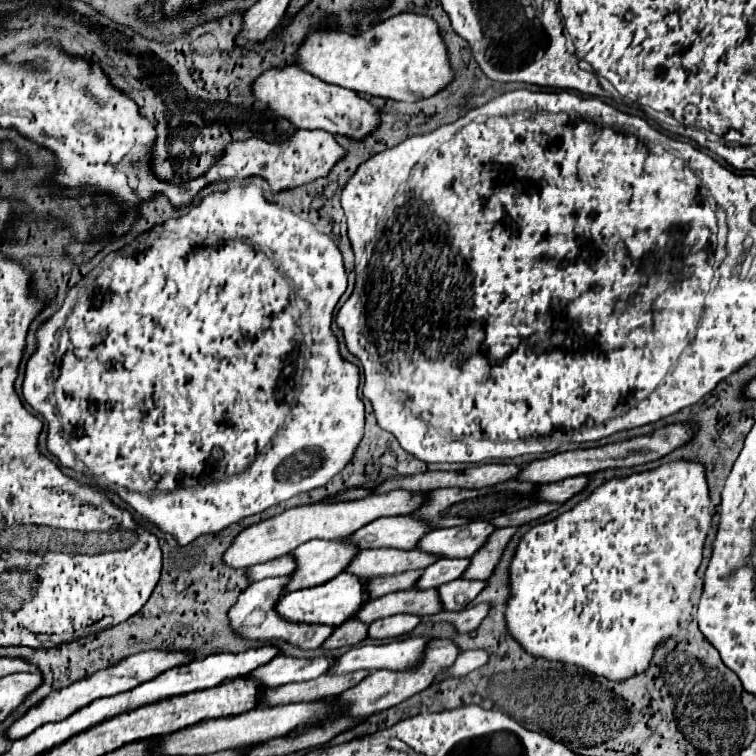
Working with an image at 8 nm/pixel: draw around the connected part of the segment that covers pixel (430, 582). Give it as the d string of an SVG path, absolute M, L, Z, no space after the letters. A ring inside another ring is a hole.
M440 558L434 564L426 566L422 570L422 576L414 582L414 590L428 590L438 588L440 584L446 584L450 580L456 580L462 576L464 568L468 566L468 558L456 560L456 558Z

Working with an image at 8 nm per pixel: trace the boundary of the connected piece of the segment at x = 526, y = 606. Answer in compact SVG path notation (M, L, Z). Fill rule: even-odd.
M686 458L662 464L654 470L630 474L624 478L610 478L602 486L598 486L590 496L580 500L568 514L558 514L554 520L534 524L520 540L514 558L510 560L510 580L508 580L508 590L510 598L506 600L504 608L504 620L506 620L506 630L508 634L524 648L526 654L534 658L544 658L544 660L556 660L562 664L574 664L584 668L590 674L604 676L612 682L624 682L636 674L642 674L648 670L650 660L654 658L656 648L674 636L678 632L678 622L684 604L690 600L692 590L694 590L694 580L696 580L696 570L702 562L702 552L706 544L708 530L712 526L712 512L710 512L710 494L708 494L708 482L706 482L706 466L702 462L692 462Z

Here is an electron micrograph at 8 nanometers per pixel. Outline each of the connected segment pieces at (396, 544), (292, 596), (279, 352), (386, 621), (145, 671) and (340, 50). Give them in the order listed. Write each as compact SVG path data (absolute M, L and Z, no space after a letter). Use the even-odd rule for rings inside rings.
M392 516L372 520L358 532L350 534L346 540L356 544L360 550L364 548L400 548L410 550L420 536L428 532L420 520L412 520L412 516Z
M340 574L316 588L304 588L304 590L296 590L296 592L288 592L280 596L274 610L286 622L340 626L342 622L352 618L356 614L356 608L360 608L360 604L366 600L368 598L364 596L364 580L350 574Z
M248 184L248 186L242 186L242 188L228 188L228 190L212 192L212 194L204 196L202 200L198 200L196 204L192 204L190 210L186 210L186 212L180 214L178 218L170 218L170 220L166 220L164 224L154 226L152 230L148 230L148 232L144 232L144 234L140 234L140 236L136 236L130 244L126 244L126 246L120 248L118 252L108 254L88 276L84 276L76 286L72 286L72 288L68 290L66 300L64 300L64 304L60 306L60 310L58 310L52 318L48 318L46 322L42 322L40 328L36 330L36 344L38 344L38 346L36 346L36 352L28 358L26 376L24 376L24 384L22 384L22 392L24 392L26 402L28 402L28 404L44 418L44 422L48 424L46 448L60 460L62 466L66 466L66 468L70 468L70 470L76 470L76 472L82 472L86 478L92 478L98 486L102 486L102 488L106 488L106 490L118 494L126 504L130 504L130 506L136 510L136 514L140 514L146 522L152 522L160 532L170 534L174 540L178 540L178 544L188 544L188 542L192 542L194 538L198 538L198 536L202 536L202 534L218 532L218 530L222 530L224 526L228 526L228 524L232 524L232 522L238 522L238 520L244 518L244 516L258 514L258 512L262 512L262 510L266 510L266 508L270 508L270 506L274 506L274 504L278 504L278 502L284 502L284 500L288 500L288 498L292 498L292 496L296 496L296 494L310 492L310 490L314 490L314 488L318 488L318 486L324 486L332 476L336 476L336 474L340 472L340 468L344 468L344 464L348 464L348 462L352 460L356 448L360 446L360 442L362 442L362 438L364 438L364 404L362 404L362 400L358 398L358 382L360 382L358 366L346 362L346 360L340 356L340 344L338 344L338 338L336 338L336 334L334 334L334 330L332 330L334 308L336 308L336 304L338 304L338 298L340 298L340 296L344 294L344 290L346 290L346 278L348 278L346 268L344 268L344 260L342 260L342 252L340 252L340 248L336 248L336 246L338 246L338 244L336 244L330 236L322 234L310 220L300 218L298 214L294 214L292 210L284 208L284 206L278 204L278 202L266 200L264 190L262 190L260 186ZM198 228L212 228L212 232L216 232L218 236L228 236L228 238L232 238L232 236L244 236L244 238L252 240L252 244L250 244L248 240L222 240L222 238L214 236L212 240L206 240L206 246L204 246L204 236L200 234ZM261 247L272 248L272 250L274 250L276 262L274 262L272 256L269 256L266 252L262 252ZM278 264L280 264L280 268L284 268L284 272L294 280L294 284L298 284L302 298L310 304L312 318L314 318L314 320L312 320L312 322L314 322L314 324L312 324L312 338L314 338L314 341L302 341L300 310L298 310L296 302L290 300L288 278L286 278L286 274L278 268ZM298 450L306 450L306 452L318 454L318 456L322 458L322 466L320 466L318 470L314 470L312 474L308 474L306 478L294 480L294 478L288 478L288 460L290 460Z
M396 614L390 618L382 618L370 624L368 628L368 638L372 640L388 640L388 638L398 638L402 634L412 632L420 624L420 616L412 614Z
M140 652L136 656L130 656L128 660L122 660L120 664L116 664L116 668L106 668L104 672L98 672L96 676L88 676L68 688L62 688L60 692L52 692L52 696L44 698L38 706L30 708L20 720L16 720L8 734L18 740L20 736L28 736L30 732L34 732L38 726L42 724L48 724L48 722L58 722L58 720L64 720L66 716L70 716L72 712L76 712L78 708L90 704L92 700L96 698L104 698L104 696L112 696L112 694L120 694L120 692L126 692L126 690L132 690L134 686L146 682L146 680L152 680L156 678L160 672L166 672L168 668L174 668L174 666L182 666L186 662L190 662L192 656L176 656L174 652Z
M400 12L384 22L372 24L370 30L358 36L336 28L340 24L330 20L338 18L328 14L316 20L296 50L296 66L326 82L370 96L416 102L436 94L436 90L444 88L444 84L452 80L444 42L440 40L436 22L428 16Z

